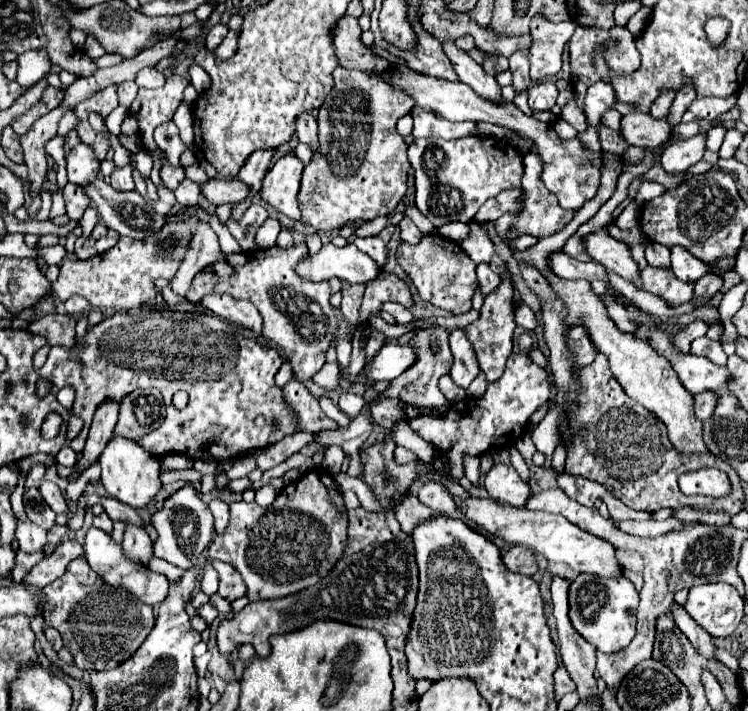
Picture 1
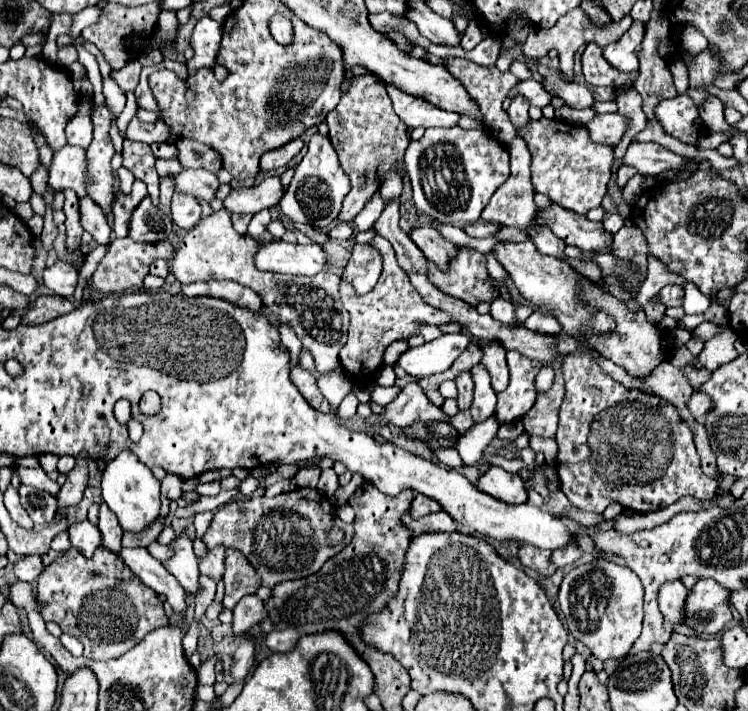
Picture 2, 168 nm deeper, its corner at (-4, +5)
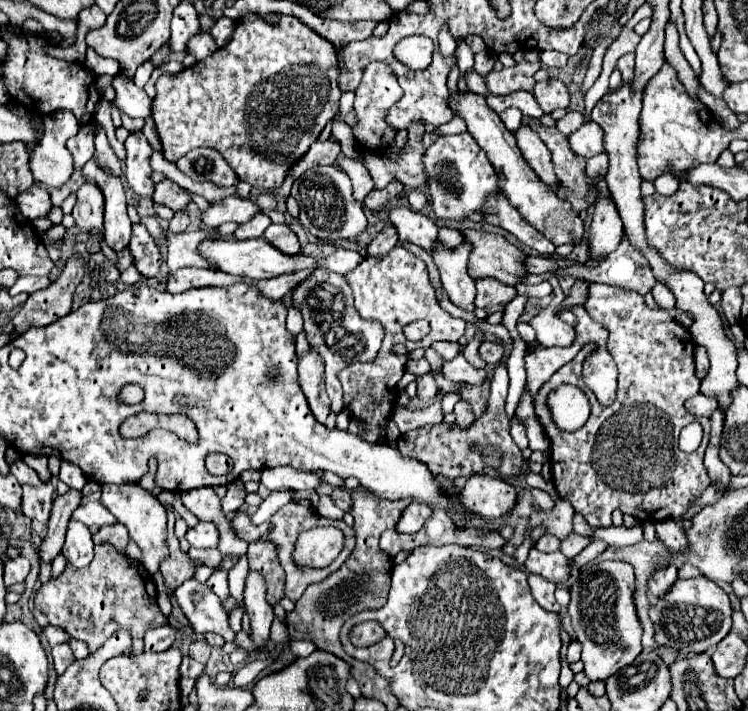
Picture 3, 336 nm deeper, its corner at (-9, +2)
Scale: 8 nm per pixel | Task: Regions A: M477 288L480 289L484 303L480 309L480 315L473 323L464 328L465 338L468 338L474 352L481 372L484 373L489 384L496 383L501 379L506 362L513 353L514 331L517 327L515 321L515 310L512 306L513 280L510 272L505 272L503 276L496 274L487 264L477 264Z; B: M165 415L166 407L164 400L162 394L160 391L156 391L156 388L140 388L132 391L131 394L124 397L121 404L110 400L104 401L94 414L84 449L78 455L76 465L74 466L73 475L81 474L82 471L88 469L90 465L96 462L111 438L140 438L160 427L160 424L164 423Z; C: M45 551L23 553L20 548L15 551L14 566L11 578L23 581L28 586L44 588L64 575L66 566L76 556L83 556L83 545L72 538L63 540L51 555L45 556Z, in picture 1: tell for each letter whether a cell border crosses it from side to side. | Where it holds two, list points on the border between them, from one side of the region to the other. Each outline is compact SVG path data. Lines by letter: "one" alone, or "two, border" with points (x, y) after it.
A: two, border (501, 276), (496, 290), (485, 298)
B: two, border (119, 404), (118, 417), (111, 432), (112, 437)
C: two, border (44, 555), (24, 574), (21, 578), (22, 580)

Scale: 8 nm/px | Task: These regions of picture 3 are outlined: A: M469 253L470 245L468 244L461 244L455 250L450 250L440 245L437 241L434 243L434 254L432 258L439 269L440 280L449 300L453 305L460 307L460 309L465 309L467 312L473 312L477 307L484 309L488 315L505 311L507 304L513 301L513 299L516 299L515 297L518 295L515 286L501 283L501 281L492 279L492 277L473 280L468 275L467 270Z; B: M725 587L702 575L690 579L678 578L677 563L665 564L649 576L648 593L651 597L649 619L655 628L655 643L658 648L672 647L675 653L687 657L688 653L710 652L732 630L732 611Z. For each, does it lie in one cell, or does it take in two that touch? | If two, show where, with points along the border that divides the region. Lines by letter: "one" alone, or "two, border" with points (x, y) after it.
A: two, border (476, 280), (473, 301), (476, 307)
B: two, border (677, 577), (663, 595), (652, 599)

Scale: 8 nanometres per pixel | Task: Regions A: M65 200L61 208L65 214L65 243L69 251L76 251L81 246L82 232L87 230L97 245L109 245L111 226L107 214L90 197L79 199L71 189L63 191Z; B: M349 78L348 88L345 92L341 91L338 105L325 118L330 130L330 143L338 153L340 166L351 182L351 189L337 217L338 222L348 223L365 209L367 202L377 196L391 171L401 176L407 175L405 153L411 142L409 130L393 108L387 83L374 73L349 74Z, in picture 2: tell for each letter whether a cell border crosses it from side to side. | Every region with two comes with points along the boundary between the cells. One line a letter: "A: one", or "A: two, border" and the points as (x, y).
A: two, border (79, 199), (80, 223), (84, 230)
B: one

